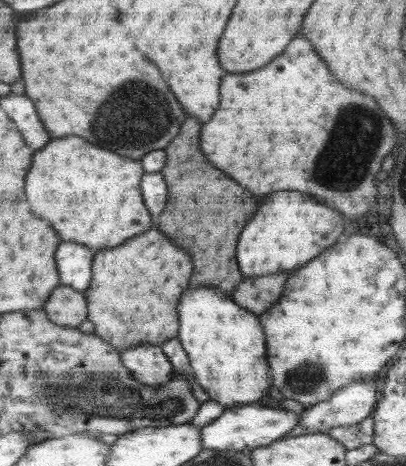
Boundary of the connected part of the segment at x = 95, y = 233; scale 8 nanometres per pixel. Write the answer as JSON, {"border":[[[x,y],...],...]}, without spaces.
{"border":[[[65,136],[51,140],[35,152],[33,166],[25,178],[25,196],[31,204],[31,210],[37,216],[49,220],[63,240],[75,240],[97,252],[101,248],[113,248],[115,244],[123,244],[123,240],[157,225],[141,195],[141,178],[145,173],[140,160],[123,158],[115,152],[85,142],[81,136]]]}

